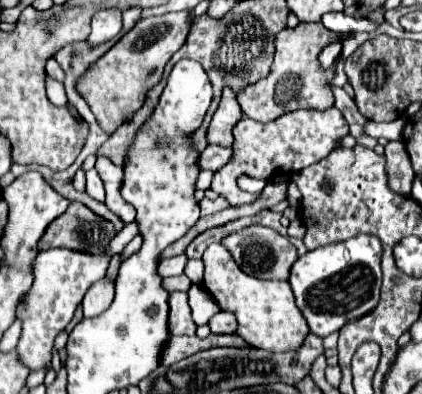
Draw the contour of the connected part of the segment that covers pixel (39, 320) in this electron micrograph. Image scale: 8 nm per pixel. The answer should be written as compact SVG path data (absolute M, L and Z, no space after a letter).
M136 222L122 228L122 232L112 238L108 244L108 254L84 254L68 248L52 248L38 252L36 260L32 262L32 274L34 284L28 290L26 300L18 306L18 318L22 318L22 336L18 342L18 354L20 360L30 368L48 368L50 366L50 352L54 346L54 338L68 326L68 322L74 316L74 310L82 302L86 290L100 278L104 278L110 258L126 246L134 236L138 234Z

